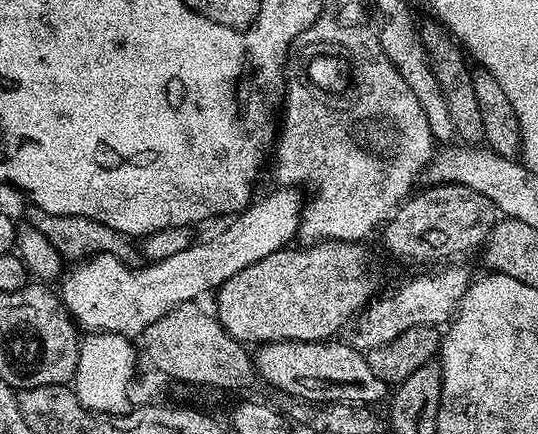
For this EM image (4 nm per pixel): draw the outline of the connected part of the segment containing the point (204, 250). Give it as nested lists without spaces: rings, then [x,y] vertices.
[[[279,186],[274,190],[248,204],[223,233],[205,238],[201,244],[191,242],[187,249],[164,260],[132,267],[111,255],[99,255],[76,263],[72,267],[75,269],[62,277],[64,308],[84,333],[112,332],[128,338],[142,337],[143,331],[165,315],[168,308],[198,301],[206,292],[214,293],[233,274],[241,274],[245,266],[269,258],[269,254],[288,247],[298,237],[304,201],[301,196],[299,200],[294,187]]]

